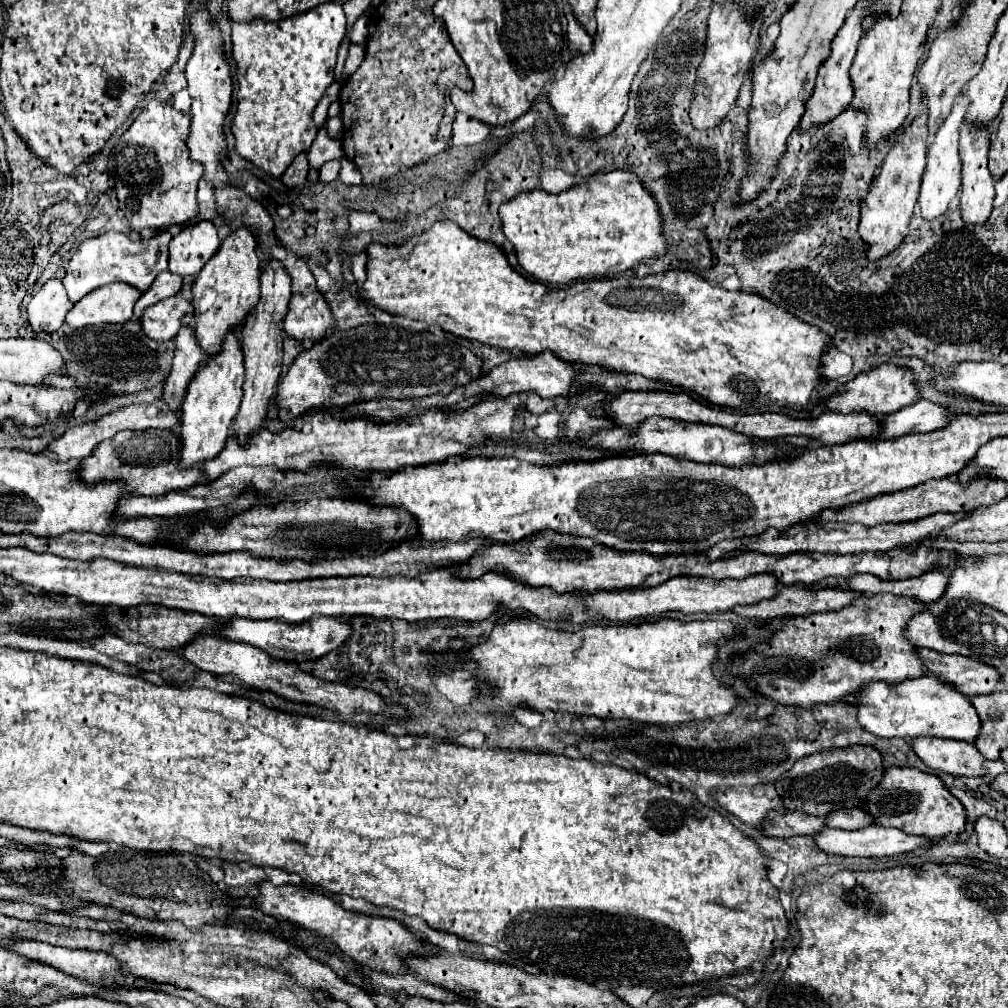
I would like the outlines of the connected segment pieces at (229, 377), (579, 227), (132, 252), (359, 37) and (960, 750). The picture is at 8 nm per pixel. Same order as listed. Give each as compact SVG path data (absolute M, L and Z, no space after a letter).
M236 331L226 333L222 347L216 355L210 355L196 375L192 377L184 403L182 403L182 467L192 467L192 463L214 459L228 439L228 425L236 417L240 399L242 399L242 381L244 381L244 353Z
M622 169L612 173L598 173L558 195L550 195L542 189L516 195L516 199L500 207L500 219L504 235L512 241L518 253L520 265L538 281L552 285L568 285L576 279L612 277L632 269L642 259L666 255L666 237L656 197L634 173Z
M108 231L104 235L86 239L78 247L78 251L74 253L74 257L70 259L68 269L66 269L64 287L68 291L70 301L76 303L90 291L94 291L106 283L114 283L114 281L122 281L122 283L136 287L138 291L146 291L152 285L154 277L160 271L168 269L170 239L172 239L170 231L160 231L152 239L136 239L136 241L132 241L132 239L128 239L128 235L116 233L116 231Z
M360 15L360 17L356 19L356 23L352 25L352 29L346 33L346 37L348 37L350 43L360 43L360 45L364 45L364 43L366 43L366 35L368 35L366 15Z
M914 739L912 743L916 755L924 761L926 767L938 769L958 777L986 776L984 755L972 743L954 741L954 739Z

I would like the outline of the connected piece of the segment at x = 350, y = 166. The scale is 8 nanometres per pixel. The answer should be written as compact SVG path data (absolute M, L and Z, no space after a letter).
M340 159L340 163L342 163L342 167L340 167L340 175L338 175L338 179L344 183L344 185L348 185L348 187L352 187L352 185L362 185L362 173L358 171L358 167L352 163L352 161L348 161L348 159Z

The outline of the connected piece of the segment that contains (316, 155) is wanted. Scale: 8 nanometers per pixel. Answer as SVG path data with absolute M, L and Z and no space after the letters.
M324 125L318 129L318 135L316 135L316 141L312 143L310 151L308 151L308 161L310 161L310 167L316 167L320 169L326 161L332 161L332 159L340 159L344 153L342 153L342 147L340 147L340 141L334 141L326 135L324 131Z

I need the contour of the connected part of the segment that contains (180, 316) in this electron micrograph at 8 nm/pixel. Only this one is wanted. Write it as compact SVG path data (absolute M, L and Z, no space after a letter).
M172 295L144 309L140 317L144 335L154 341L170 341L184 325L194 325L194 307L182 295Z

